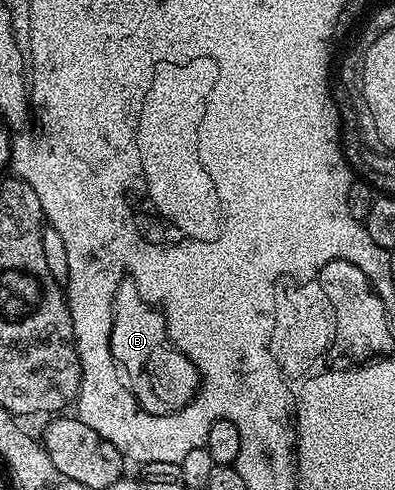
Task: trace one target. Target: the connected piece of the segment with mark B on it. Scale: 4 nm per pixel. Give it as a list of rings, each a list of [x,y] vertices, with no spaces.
[[[126,284],[120,289],[119,316],[114,323],[115,351],[119,354],[115,364],[125,374],[125,380],[139,406],[158,417],[181,411],[200,391],[200,374],[173,340],[172,334],[168,333],[167,320],[162,312],[148,301],[139,301],[135,288]]]

